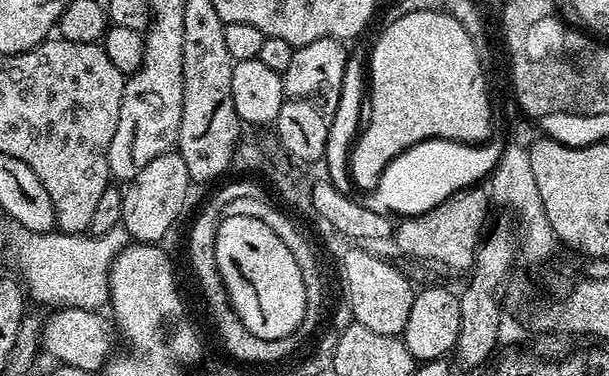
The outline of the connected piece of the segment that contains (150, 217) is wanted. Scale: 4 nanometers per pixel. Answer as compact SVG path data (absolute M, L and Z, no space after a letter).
M170 151L152 159L135 177L124 186L121 202L123 215L121 224L137 243L161 243L173 229L173 224L185 209L191 182L187 163L183 163L180 153Z

